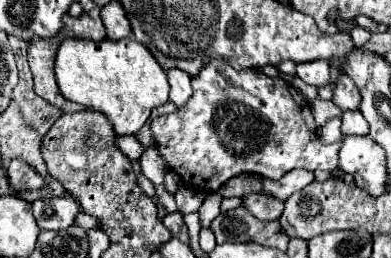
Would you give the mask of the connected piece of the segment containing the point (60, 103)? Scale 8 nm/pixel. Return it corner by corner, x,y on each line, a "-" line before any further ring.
72,27
68,31
70,31
70,35
66,35
62,31
50,39
32,37
30,45
28,45
28,63
30,63
30,71
34,75
34,91
48,103
62,109
64,113
76,113
76,111
84,111
84,109
62,97
62,93
58,91
58,85
56,85
56,77
54,77
54,57
56,57
58,45
60,45
54,39
72,37

